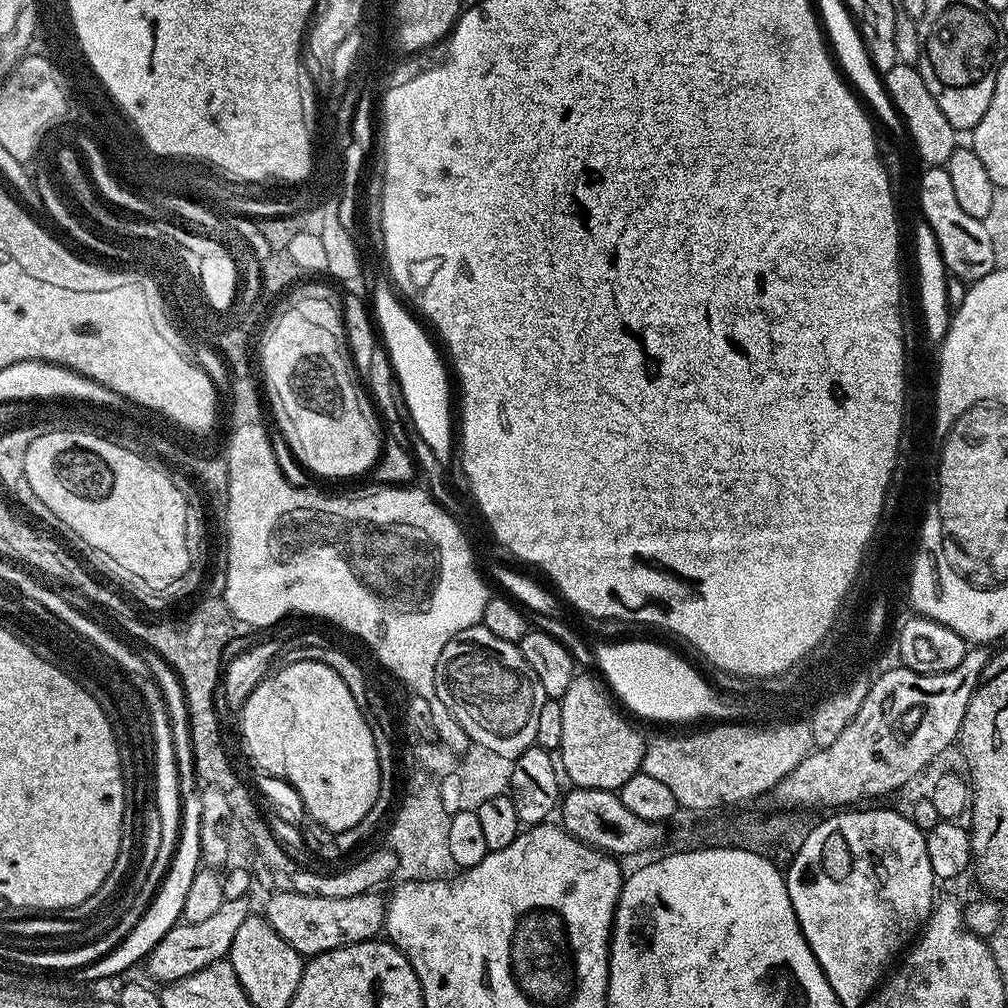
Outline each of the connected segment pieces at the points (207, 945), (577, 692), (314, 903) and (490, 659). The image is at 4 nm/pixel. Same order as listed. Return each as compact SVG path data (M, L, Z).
M247 895L233 900L224 899L222 906L218 906L218 910L207 922L177 923L147 956L146 965L148 964L149 974L154 979L160 980L161 985L173 984L176 980L181 980L214 962L225 959L232 948L234 934L238 934L238 926L242 926L242 922L246 922L250 914L248 901Z
M573 676L566 694L559 697L562 740L558 749L558 764L563 775L568 775L577 788L616 792L626 782L630 782L636 772L643 769L646 739L618 707L613 693L593 676Z
M273 891L273 896L269 898L268 905L262 909L268 925L285 940L295 952L301 957L311 958L322 954L326 950L341 948L347 944L357 944L363 940L370 940L381 935L384 926L384 909L386 907L385 897L378 895L375 891L358 894L356 897L348 898L324 898L310 897L306 894L287 891Z
M482 626L467 628L458 633L453 640L446 642L436 667L436 693L441 702L454 714L473 745L490 750L494 754L518 757L527 748L536 744L538 734L538 714L545 702L542 682L530 670L530 662L522 658L519 644L511 644L495 634L490 634Z

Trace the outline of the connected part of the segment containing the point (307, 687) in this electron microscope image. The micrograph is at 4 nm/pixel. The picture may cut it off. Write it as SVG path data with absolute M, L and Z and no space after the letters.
M298 661L292 665L286 665L284 676L280 676L280 680L284 680L284 688L288 688L288 696L292 699L292 708L296 708L296 728L292 728L292 737L288 740L288 772L292 772L292 786L301 796L304 811L311 819L317 820L325 830L332 834L348 831L370 813L371 807L375 805L375 800L379 796L380 762L379 755L376 753L375 736L372 733L373 725L368 724L369 717L354 700L350 690L346 688L345 682L342 682L342 678L330 666L323 665L322 662Z

